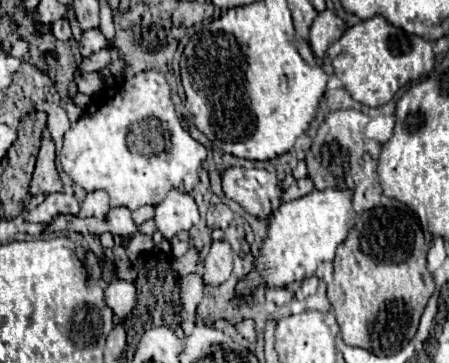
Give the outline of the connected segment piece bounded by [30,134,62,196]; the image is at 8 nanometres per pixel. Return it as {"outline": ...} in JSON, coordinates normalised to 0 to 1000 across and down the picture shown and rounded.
{"outline":[[[102,369],[94,380],[94,402],[80,435],[80,463],[76,463],[76,485],[67,501],[67,534],[116,534],[116,529],[134,529],[138,518],[138,496],[129,485],[125,452],[120,452],[120,391],[116,380]]]}

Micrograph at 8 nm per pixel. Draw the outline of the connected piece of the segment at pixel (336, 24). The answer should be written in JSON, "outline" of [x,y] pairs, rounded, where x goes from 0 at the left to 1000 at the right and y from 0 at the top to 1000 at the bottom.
{"outline":[[[739,28],[708,33],[690,72],[690,127],[708,160],[726,154],[726,138],[739,116],[748,116],[771,83],[762,50],[753,50]]]}

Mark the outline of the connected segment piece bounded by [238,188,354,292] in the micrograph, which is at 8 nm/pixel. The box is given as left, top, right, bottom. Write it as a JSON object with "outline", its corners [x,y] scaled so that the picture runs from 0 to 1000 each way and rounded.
{"outline":[[[699,518],[690,534],[628,562],[601,601],[597,650],[570,711],[570,738],[530,782],[530,799],[557,804],[575,782],[628,793],[641,777],[668,777],[677,760],[695,760],[713,722],[744,716],[748,683],[784,634],[784,606],[784,523],[775,518]]]}

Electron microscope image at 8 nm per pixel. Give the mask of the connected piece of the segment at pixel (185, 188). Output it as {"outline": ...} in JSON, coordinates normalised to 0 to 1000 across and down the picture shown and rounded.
{"outline":[[[325,193],[298,215],[281,215],[281,226],[267,237],[236,242],[232,253],[205,264],[205,281],[192,292],[183,325],[143,369],[134,457],[192,529],[236,523],[245,540],[245,567],[281,567],[303,579],[321,562],[356,562],[383,512],[401,518],[405,529],[428,529],[428,518],[441,507],[441,474],[454,435],[459,408],[405,353],[388,309],[370,215],[356,198]]]}

